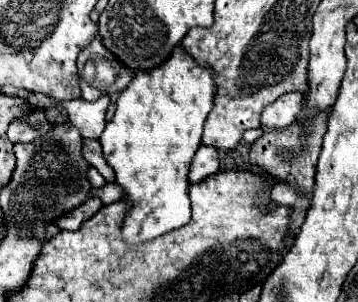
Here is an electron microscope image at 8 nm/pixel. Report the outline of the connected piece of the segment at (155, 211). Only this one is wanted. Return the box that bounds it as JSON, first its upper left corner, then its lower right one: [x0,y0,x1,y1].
[99,47,213,243]

